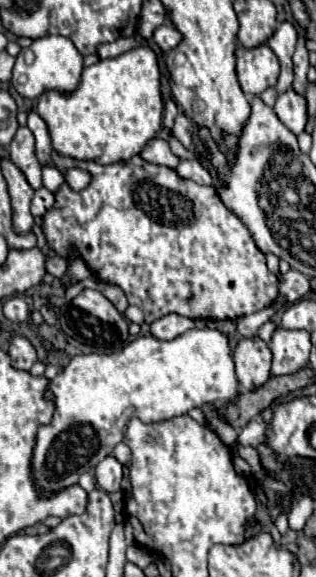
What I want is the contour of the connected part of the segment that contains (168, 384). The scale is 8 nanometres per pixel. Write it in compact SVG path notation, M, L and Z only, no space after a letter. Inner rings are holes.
M205 327L191 329L171 341L161 341L151 335L137 337L121 351L111 355L77 355L63 367L61 373L51 379L51 391L55 395L55 413L49 425L37 429L31 457L33 483L37 491L45 497L77 485L81 473L91 471L105 455L113 451L117 443L123 441L125 425L131 417L139 417L143 423L167 421L171 417L189 413L191 409L205 403L233 399L233 395L237 395L239 391L239 383L227 337L217 329Z

